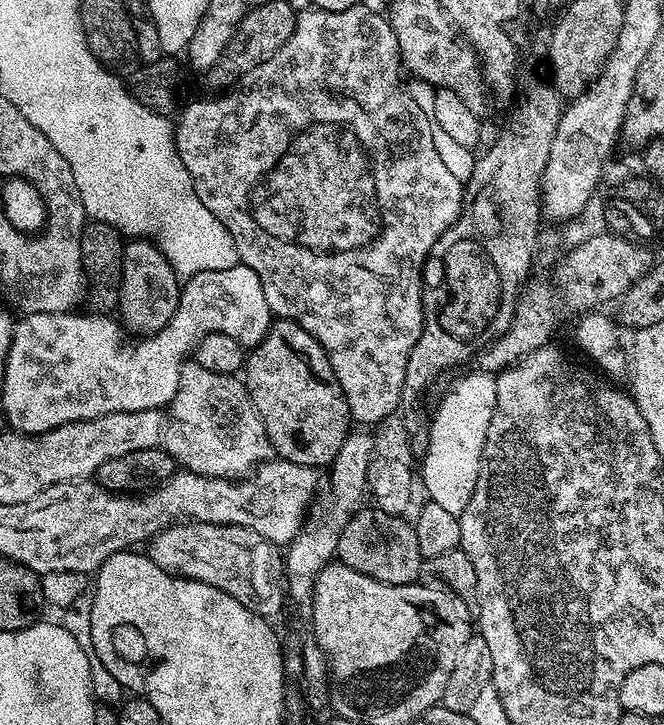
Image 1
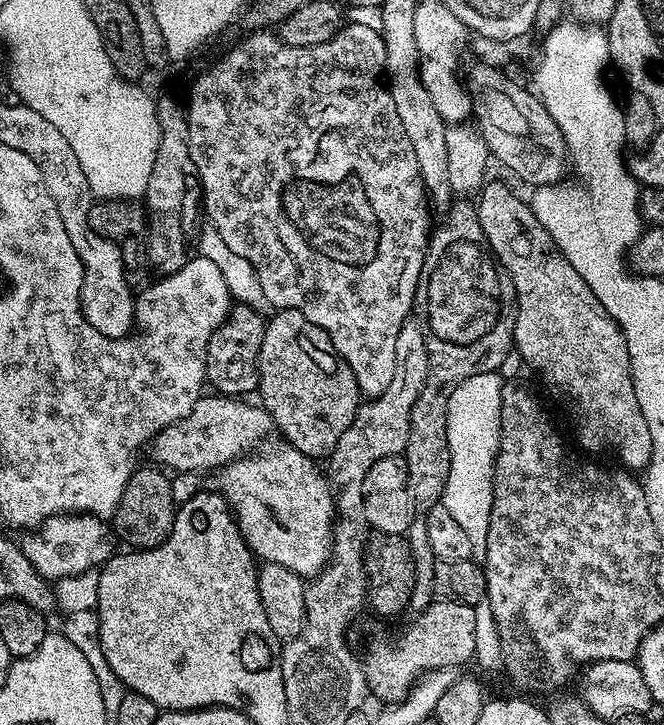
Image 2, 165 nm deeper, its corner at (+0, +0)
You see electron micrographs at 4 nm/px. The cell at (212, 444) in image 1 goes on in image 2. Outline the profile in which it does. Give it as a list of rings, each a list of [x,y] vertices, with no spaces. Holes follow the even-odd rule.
[[[289,443],[281,445],[281,448],[272,448],[269,452],[260,450],[225,464],[218,472],[219,491],[232,507],[240,535],[261,561],[286,566],[286,570],[294,570],[294,574],[311,578],[332,559],[336,502],[321,465],[319,468],[313,457],[302,455]]]

